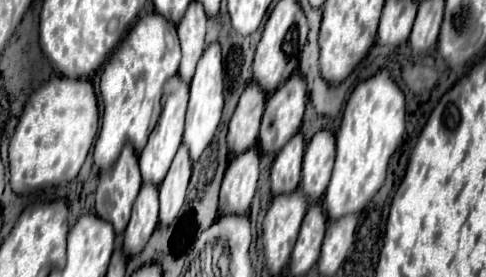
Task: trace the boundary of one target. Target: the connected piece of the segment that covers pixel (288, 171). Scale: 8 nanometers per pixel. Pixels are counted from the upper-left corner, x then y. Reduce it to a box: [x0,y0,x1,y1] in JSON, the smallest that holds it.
[271,134,305,196]

